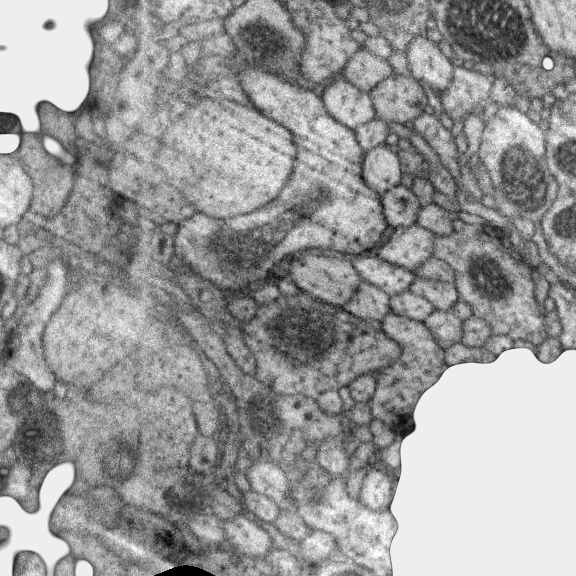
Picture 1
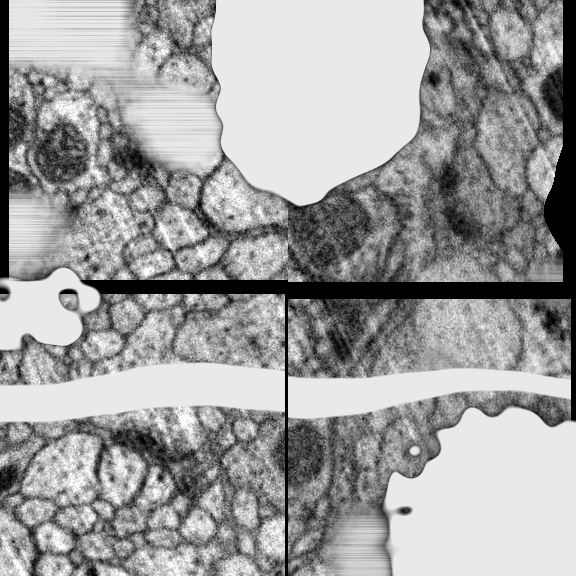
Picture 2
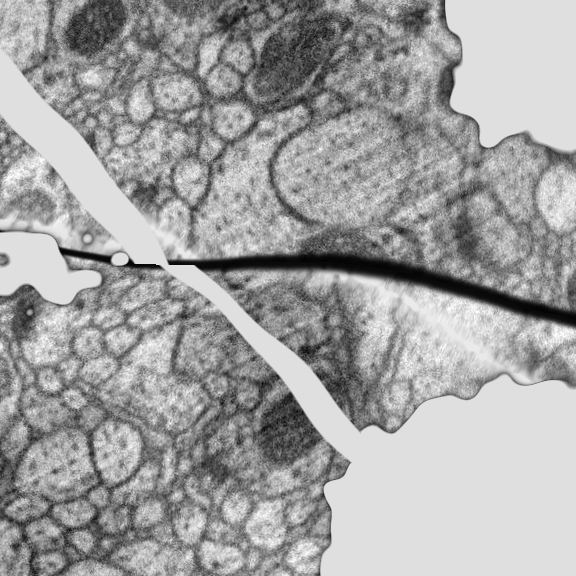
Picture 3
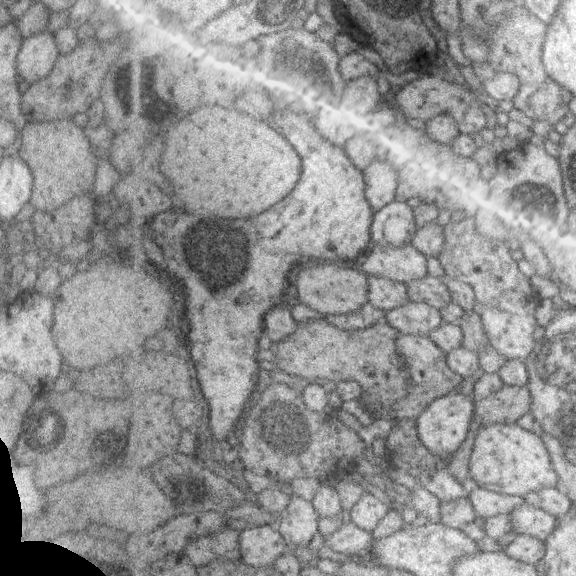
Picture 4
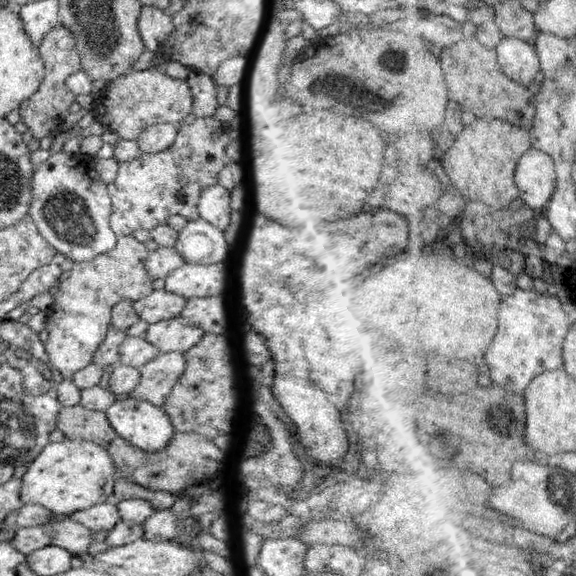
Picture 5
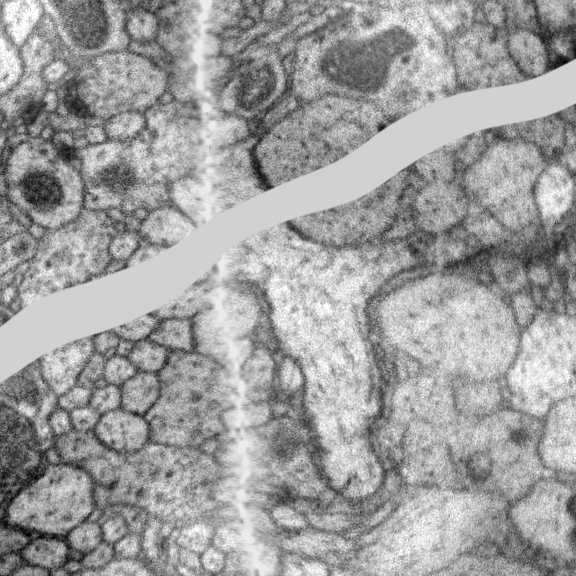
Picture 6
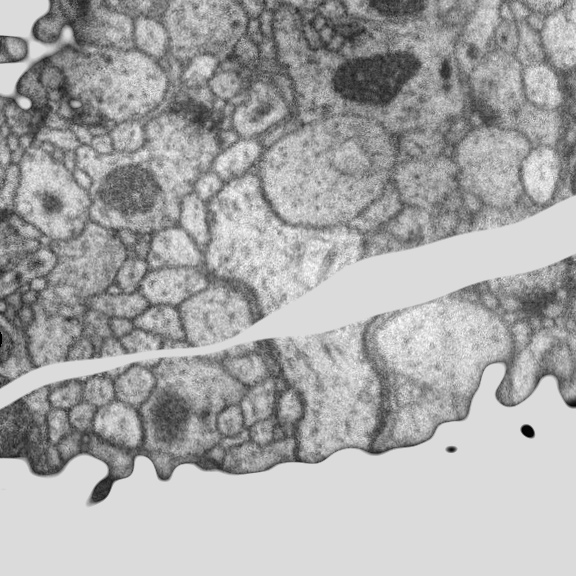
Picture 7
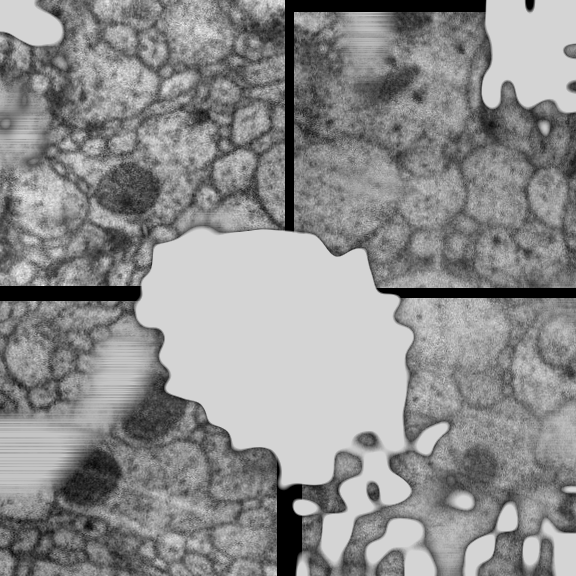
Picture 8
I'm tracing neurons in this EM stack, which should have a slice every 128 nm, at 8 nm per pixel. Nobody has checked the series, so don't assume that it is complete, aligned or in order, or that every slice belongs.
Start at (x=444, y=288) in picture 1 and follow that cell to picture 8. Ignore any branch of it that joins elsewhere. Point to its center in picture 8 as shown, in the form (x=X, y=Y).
(x=83, y=318)

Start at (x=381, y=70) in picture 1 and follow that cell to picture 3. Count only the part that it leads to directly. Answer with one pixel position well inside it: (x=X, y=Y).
(x=222, y=82)

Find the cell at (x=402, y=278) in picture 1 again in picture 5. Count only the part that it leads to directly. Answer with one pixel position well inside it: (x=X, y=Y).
(x=208, y=314)

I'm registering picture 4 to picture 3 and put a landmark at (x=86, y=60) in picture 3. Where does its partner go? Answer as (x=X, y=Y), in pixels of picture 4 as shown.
(x=503, y=69)

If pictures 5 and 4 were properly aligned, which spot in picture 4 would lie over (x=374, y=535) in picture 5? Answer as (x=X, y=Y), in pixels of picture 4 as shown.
(x=180, y=524)

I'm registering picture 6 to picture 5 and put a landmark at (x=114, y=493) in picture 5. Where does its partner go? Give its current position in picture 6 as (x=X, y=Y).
(x=101, y=509)

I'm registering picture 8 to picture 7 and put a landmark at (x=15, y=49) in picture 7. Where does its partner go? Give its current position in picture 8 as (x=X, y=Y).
(x=14, y=52)

